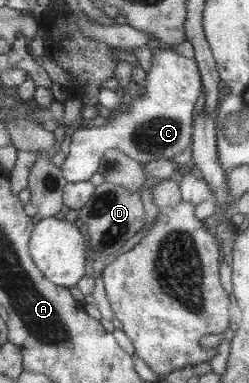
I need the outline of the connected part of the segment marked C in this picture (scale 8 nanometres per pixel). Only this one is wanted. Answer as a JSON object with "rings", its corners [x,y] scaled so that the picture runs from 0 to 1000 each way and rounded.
{"rings":[[[691,123],[667,131],[610,133],[606,180],[586,191],[582,238],[570,251],[542,251],[526,272],[486,272],[474,290],[458,290],[438,319],[418,329],[349,334],[313,332],[289,350],[285,394],[241,436],[253,462],[273,475],[329,475],[361,467],[394,449],[402,418],[438,389],[470,389],[506,410],[570,426],[631,415],[695,415],[767,384],[775,279],[807,243],[811,204],[787,162],[751,146],[711,141]]]}

